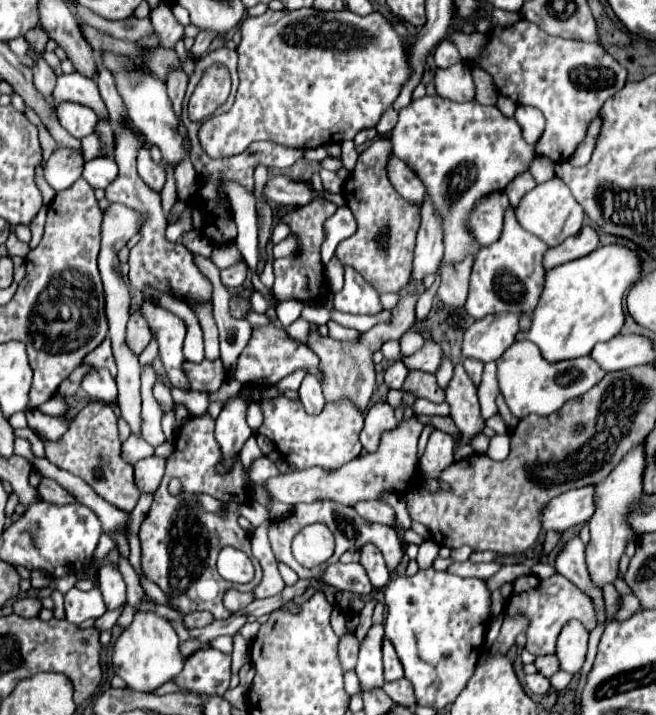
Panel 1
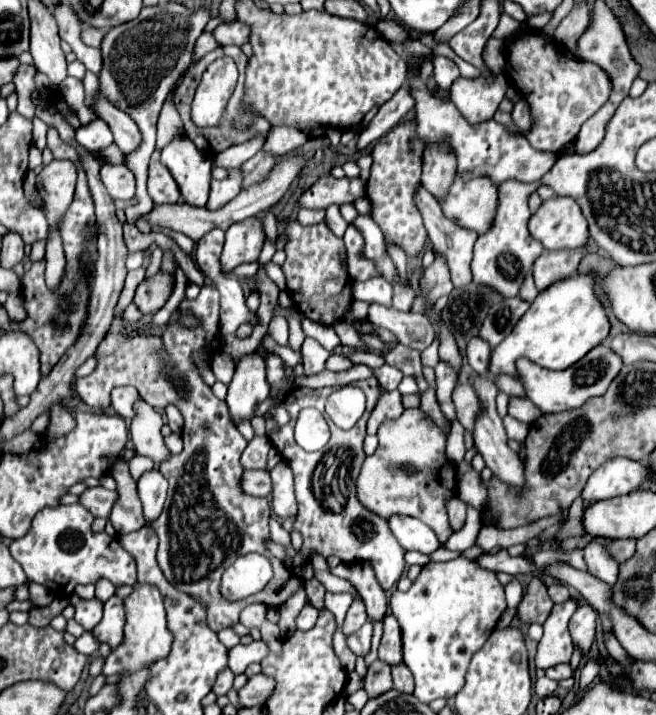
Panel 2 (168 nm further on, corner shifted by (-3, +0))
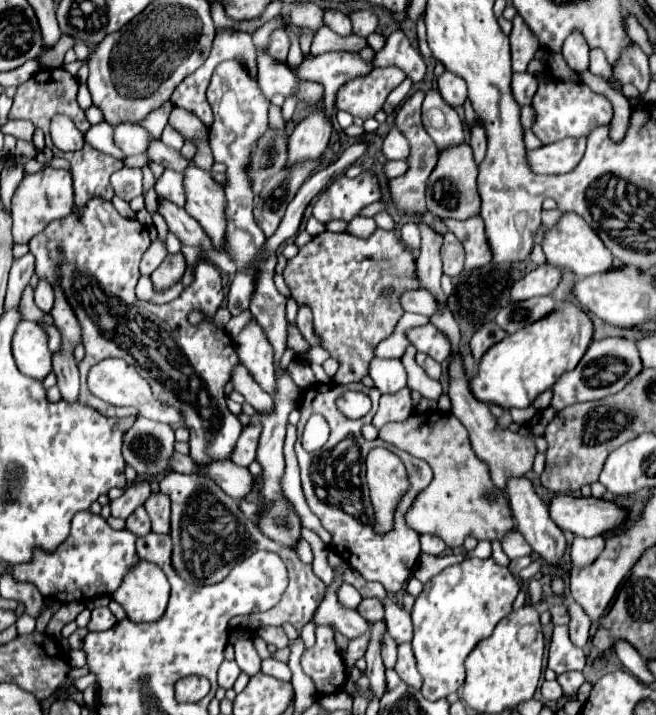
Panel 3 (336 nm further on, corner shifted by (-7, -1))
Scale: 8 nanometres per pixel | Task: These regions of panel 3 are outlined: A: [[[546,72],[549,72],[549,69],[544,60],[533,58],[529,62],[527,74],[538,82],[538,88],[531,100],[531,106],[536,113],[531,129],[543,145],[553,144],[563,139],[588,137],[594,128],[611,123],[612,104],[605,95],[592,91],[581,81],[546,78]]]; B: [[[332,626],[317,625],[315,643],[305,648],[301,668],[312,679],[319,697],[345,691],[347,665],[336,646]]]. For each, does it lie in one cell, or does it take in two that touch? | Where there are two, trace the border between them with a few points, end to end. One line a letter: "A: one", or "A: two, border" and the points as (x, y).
A: one
B: one

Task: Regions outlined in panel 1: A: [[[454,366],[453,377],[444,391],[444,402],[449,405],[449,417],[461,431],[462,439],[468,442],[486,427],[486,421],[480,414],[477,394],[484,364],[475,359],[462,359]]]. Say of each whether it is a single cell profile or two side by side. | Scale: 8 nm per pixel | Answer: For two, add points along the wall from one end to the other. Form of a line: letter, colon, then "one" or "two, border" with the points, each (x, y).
A: two, border (462, 362), (464, 371), (477, 386)

